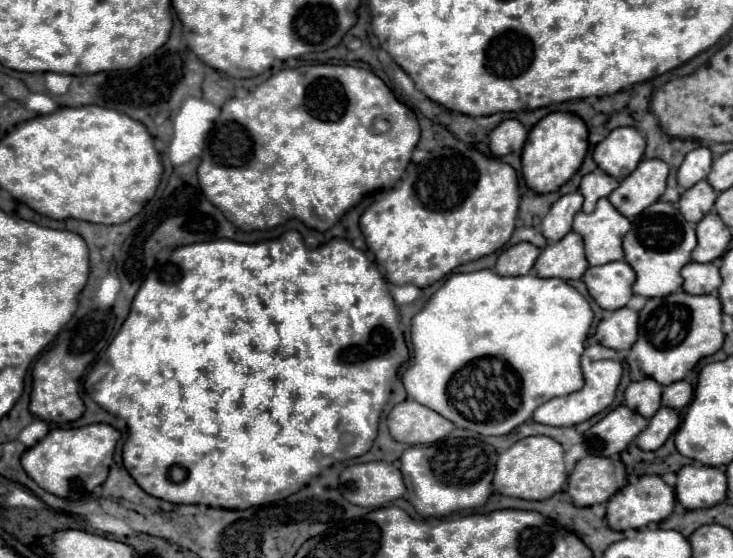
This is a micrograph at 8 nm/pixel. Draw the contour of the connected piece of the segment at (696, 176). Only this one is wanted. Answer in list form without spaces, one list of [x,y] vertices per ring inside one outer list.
[[[698,147],[684,157],[684,163],[678,169],[678,185],[688,189],[696,185],[700,179],[706,179],[712,167],[712,153],[706,147]]]

